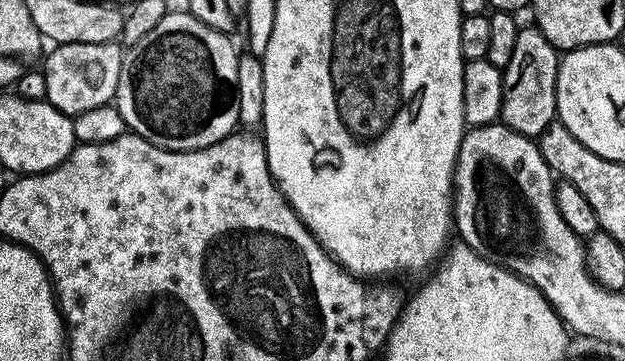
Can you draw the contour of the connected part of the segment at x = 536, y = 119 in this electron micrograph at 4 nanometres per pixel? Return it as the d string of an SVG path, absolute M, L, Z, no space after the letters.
M534 24L520 29L509 64L503 71L503 103L501 122L513 132L521 132L527 138L538 139L539 135L556 121L557 72L561 54L555 45Z

